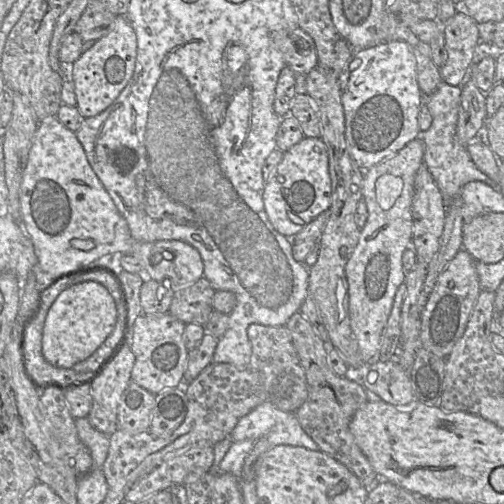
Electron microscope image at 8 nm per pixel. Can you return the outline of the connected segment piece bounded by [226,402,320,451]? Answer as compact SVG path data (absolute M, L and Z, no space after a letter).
M270 402L258 405L243 416L226 438L231 438L232 443L265 438L270 448L291 445L320 451L301 427L295 413L281 411Z

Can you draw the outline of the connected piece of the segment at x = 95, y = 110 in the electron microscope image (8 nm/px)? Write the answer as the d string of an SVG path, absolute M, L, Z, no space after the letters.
M117 15L109 32L93 42L71 66L76 107L84 118L98 115L115 101L133 76L136 56L136 33L126 15Z

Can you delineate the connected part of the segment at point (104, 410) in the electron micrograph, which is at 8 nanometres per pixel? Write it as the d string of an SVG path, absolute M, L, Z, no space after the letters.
M125 345L92 382L92 406L87 416L91 425L110 436L118 429L117 409L122 393L131 381L135 356Z

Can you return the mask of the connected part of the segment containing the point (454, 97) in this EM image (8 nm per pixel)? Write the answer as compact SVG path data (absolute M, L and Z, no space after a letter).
M441 82L432 94L422 94L422 104L428 108L432 117L429 129L419 133L419 138L424 144L424 163L445 199L446 211L449 201L456 200L462 186L470 181L481 181L493 189L499 190L498 184L476 167L466 150L466 146L458 140L457 121L460 96L460 86L451 86L444 82Z

